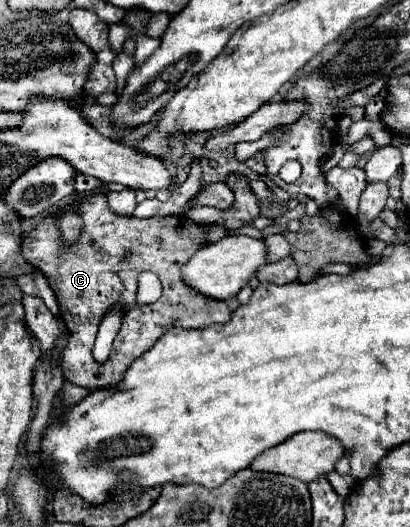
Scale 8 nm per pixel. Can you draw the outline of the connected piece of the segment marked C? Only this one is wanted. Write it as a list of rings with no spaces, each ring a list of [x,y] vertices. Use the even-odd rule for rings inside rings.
[[[73,194],[67,204],[59,210],[57,216],[45,216],[43,222],[31,230],[25,240],[23,240],[23,258],[37,268],[49,282],[51,290],[57,296],[59,308],[61,308],[61,318],[65,326],[69,324],[69,344],[61,354],[61,368],[65,374],[67,382],[73,382],[77,386],[83,386],[87,390],[97,390],[105,388],[109,384],[117,384],[129,364],[139,358],[143,352],[147,352],[169,328],[207,328],[211,324],[225,324],[227,318],[231,318],[231,310],[225,306],[225,302],[219,300],[207,300],[205,296],[199,296],[199,292],[187,292],[181,282],[181,266],[199,250],[207,244],[205,228],[187,220],[185,216],[155,216],[155,218],[135,218],[135,216],[121,216],[115,214],[109,204],[105,194]],[[63,212],[75,212],[81,218],[81,236],[75,242],[65,242],[63,234],[59,230],[59,216]],[[141,272],[153,272],[159,276],[163,284],[163,296],[153,302],[153,304],[139,304],[135,300],[137,294],[137,278]],[[113,304],[121,304],[127,310],[127,316],[121,324],[121,330],[113,342],[113,352],[105,362],[97,362],[93,358],[93,344],[97,336],[97,328],[101,322],[101,316],[105,310]]]

